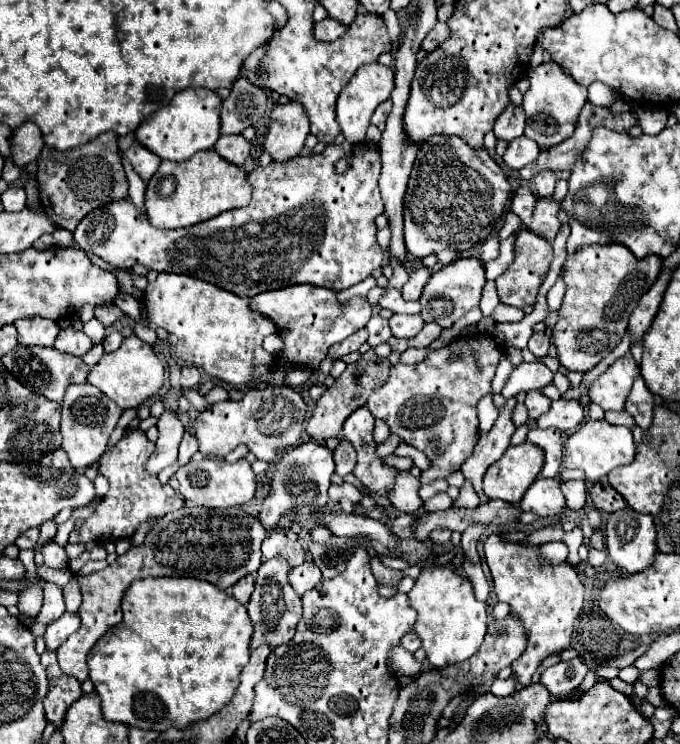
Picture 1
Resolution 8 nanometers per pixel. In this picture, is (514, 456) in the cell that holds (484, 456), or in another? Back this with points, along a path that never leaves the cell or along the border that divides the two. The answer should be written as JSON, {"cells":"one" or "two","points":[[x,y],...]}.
{"cells":"two","points":[[490,500],[482,488],[483,477],[487,469],[503,456],[503,453],[505,453],[510,445]]}

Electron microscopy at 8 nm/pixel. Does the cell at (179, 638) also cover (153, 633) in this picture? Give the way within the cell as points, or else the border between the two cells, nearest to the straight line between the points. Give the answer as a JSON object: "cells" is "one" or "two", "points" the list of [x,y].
{"cells":"one","points":[[166,637]]}

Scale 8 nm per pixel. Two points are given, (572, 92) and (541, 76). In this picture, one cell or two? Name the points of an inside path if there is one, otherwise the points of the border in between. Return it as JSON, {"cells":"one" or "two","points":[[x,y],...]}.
{"cells":"one","points":[[555,84]]}

